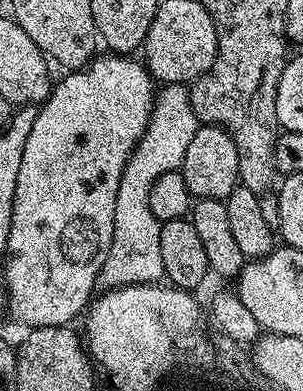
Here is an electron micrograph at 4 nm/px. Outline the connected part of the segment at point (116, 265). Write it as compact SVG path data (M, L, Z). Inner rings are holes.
M162 85L154 99L154 109L142 138L134 144L134 149L126 160L120 175L120 187L116 191L116 215L112 227L112 247L108 247L108 259L100 267L97 288L102 291L158 283L166 276L164 258L160 255L160 231L162 222L152 215L148 207L148 191L160 175L181 170L188 143L196 135L199 119L192 111L190 90L186 85Z

